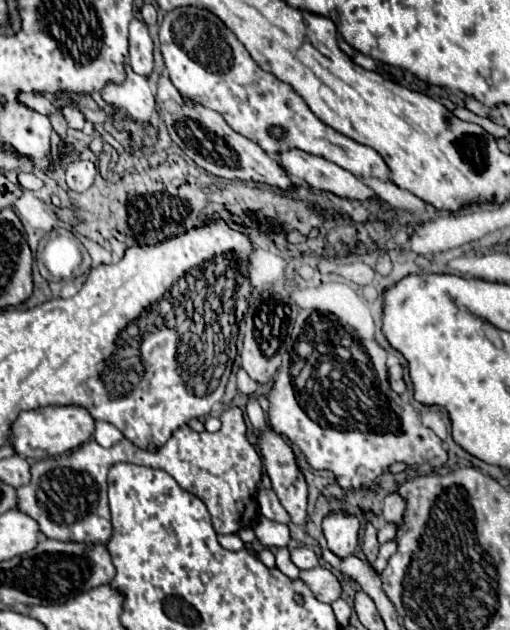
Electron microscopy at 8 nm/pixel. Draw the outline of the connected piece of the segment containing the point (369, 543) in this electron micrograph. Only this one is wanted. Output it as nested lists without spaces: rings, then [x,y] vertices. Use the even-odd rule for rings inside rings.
[[[372,510],[364,512],[366,532],[364,532],[364,538],[362,538],[362,552],[364,552],[364,556],[366,556],[366,560],[370,564],[374,564],[374,560],[378,558],[378,550],[380,550],[380,544],[378,544],[378,528],[374,528],[374,518],[376,518],[376,514]]]

